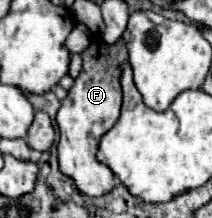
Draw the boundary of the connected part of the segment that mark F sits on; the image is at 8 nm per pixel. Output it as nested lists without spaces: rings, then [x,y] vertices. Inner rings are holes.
[[[94,36],[92,44],[82,52],[82,72],[62,100],[56,114],[60,142],[58,142],[58,162],[60,172],[74,180],[78,192],[86,196],[104,196],[116,186],[114,174],[108,166],[96,160],[96,150],[102,134],[106,134],[120,116],[122,88],[120,88],[120,64],[128,60],[128,50],[122,40],[106,46],[100,36]]]

